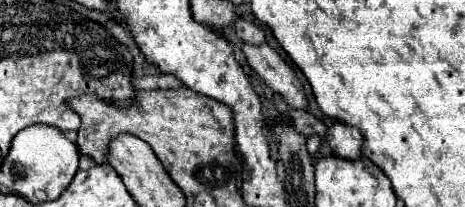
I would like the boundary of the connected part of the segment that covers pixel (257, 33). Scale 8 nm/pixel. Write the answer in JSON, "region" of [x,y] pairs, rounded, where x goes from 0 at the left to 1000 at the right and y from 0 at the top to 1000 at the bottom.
{"region":[[[508,97],[503,116],[503,145],[508,145],[508,174],[516,203],[529,203],[529,213],[546,213],[546,222],[559,222],[568,213],[568,155],[559,126],[533,106],[533,97]]]}

